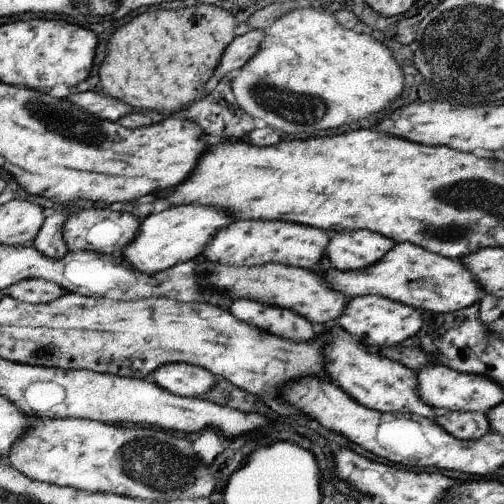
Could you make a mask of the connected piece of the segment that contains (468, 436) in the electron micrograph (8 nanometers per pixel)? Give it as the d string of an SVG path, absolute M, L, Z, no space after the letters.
M445 412L433 418L433 422L463 442L477 440L489 432L489 422L483 412Z

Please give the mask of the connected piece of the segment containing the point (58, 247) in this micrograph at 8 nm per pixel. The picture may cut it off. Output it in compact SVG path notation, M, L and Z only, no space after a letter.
M59 212L59 214L47 216L43 228L31 240L31 246L35 250L39 250L43 256L53 258L53 260L61 260L61 258L65 258L65 254L69 254L69 250L63 242L63 236L61 236L61 226L63 226L67 214L69 212Z

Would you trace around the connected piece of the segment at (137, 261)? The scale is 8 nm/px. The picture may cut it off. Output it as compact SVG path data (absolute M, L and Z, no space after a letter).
M175 206L141 220L135 240L129 246L125 246L119 252L119 256L123 256L123 260L129 262L129 266L137 268L137 272L153 276L177 264L185 264L189 260L201 258L201 252L213 240L217 228L221 228L223 224L229 224L229 216L225 216L225 212L219 208Z

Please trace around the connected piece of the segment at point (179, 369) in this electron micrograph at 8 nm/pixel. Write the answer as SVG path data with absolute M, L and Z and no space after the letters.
M165 364L153 372L147 380L153 380L153 384L161 386L167 392L173 392L183 398L197 398L205 390L213 386L215 378L211 372L205 368L193 366L193 364Z

